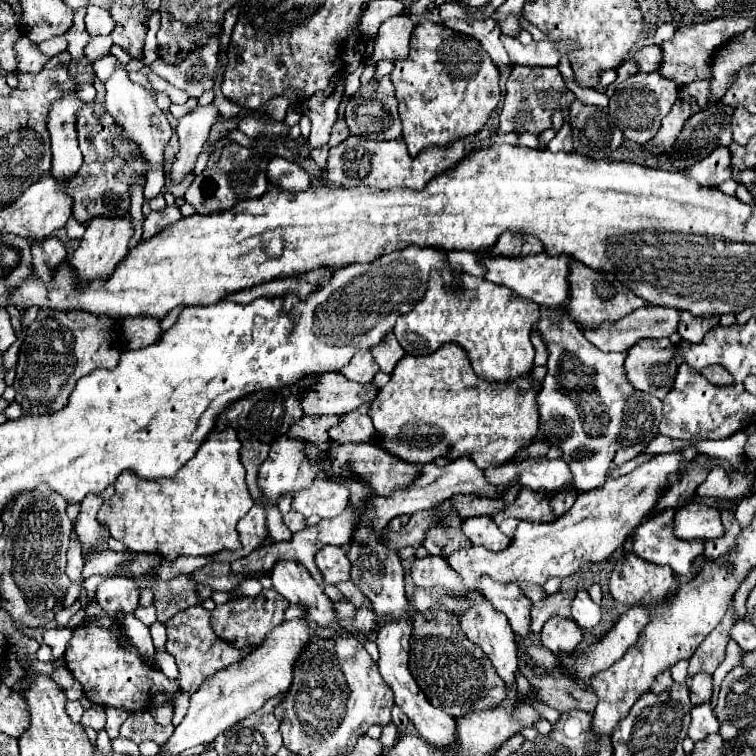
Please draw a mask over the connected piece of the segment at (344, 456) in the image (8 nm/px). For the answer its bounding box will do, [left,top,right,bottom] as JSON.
[331,443,419,497]

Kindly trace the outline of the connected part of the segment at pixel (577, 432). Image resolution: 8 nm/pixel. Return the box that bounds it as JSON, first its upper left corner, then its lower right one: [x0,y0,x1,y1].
[535,309,661,493]

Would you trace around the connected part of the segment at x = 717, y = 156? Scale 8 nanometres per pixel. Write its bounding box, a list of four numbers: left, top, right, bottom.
[685,147,731,187]

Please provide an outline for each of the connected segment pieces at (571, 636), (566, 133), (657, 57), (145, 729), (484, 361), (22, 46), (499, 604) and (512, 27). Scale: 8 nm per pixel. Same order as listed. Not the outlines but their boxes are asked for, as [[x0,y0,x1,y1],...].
[[541,615,583,655],[547,121,573,153],[633,45,661,73],[120,711,173,745],[393,273,539,383],[15,35,47,73],[479,577,531,637],[499,15,521,37]]

